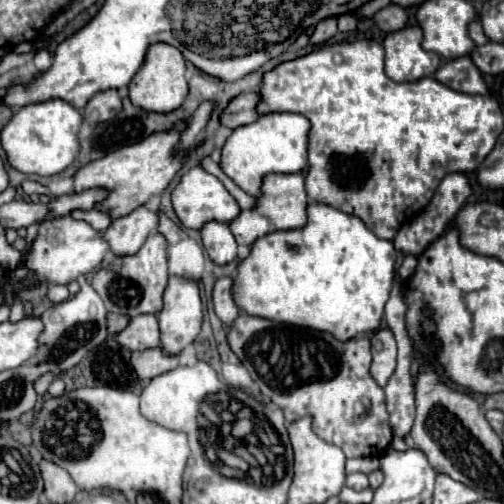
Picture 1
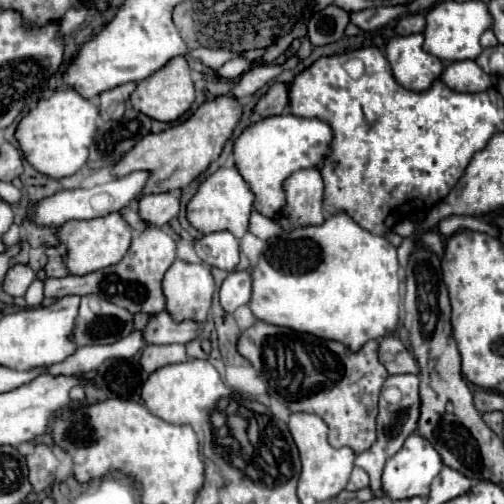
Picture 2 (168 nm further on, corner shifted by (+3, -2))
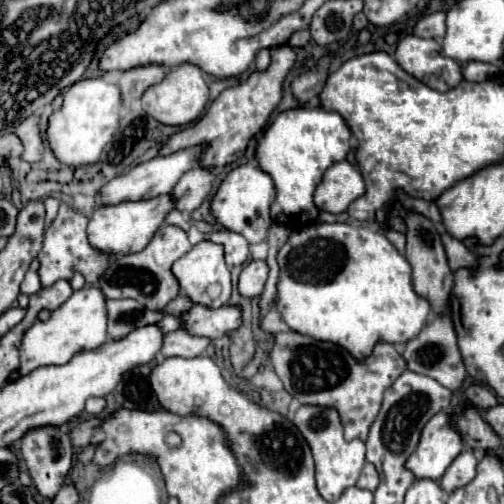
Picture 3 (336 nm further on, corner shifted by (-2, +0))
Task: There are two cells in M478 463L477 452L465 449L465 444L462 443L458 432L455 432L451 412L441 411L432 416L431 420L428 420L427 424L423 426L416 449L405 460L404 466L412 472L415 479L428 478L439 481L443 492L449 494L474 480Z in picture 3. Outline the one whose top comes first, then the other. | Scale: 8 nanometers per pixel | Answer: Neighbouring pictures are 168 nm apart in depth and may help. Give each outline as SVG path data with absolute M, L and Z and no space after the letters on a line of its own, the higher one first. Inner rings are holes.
M441 411L423 426L416 449L404 466L415 479L439 481L462 449L465 444L452 426L451 412Z
M462 449L460 454L452 461L450 467L439 480L439 486L446 494L453 490L466 486L474 480L477 473L479 456L477 452Z

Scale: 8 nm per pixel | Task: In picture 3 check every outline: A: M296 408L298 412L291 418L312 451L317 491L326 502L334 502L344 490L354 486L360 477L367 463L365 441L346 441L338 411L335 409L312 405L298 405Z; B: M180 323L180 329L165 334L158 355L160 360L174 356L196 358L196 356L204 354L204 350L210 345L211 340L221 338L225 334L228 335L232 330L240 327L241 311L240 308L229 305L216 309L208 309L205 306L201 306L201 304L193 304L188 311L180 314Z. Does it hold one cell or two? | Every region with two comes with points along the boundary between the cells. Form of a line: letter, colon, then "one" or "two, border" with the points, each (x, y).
A: one
B: two, border (181, 326), (192, 335), (202, 335), (211, 339)

